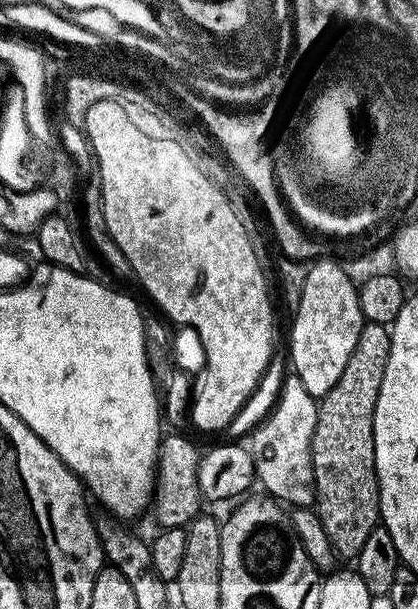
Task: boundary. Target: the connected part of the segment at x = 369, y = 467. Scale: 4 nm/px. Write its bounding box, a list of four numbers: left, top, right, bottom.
[311,323,391,559]

